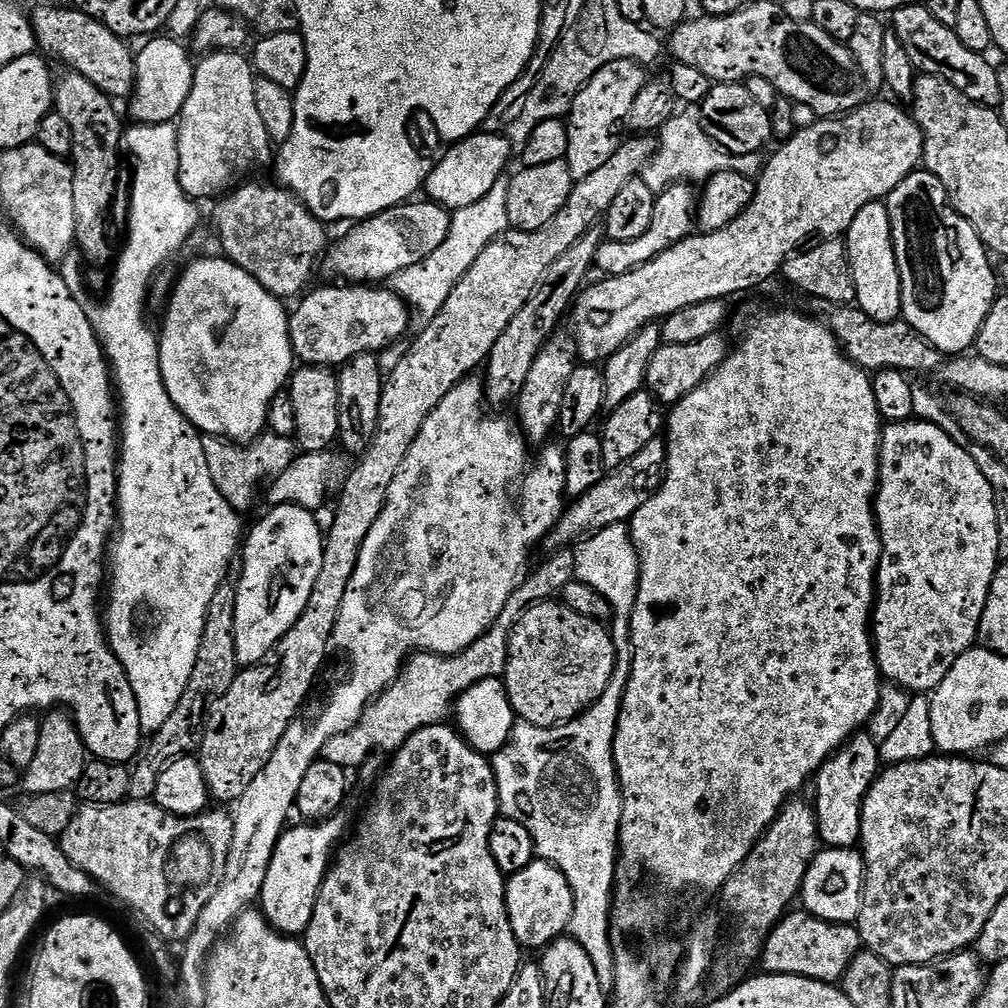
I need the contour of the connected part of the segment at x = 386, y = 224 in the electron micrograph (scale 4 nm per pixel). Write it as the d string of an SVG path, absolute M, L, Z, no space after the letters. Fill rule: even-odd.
M405 202L396 208L388 208L385 212L379 212L377 216L370 216L366 220L353 223L352 228L340 241L333 243L325 251L322 257L322 268L332 276L341 276L344 282L384 282L393 276L397 276L402 270L422 262L422 258L430 258L442 242L450 234L452 225L452 212L443 208L440 204L423 202Z

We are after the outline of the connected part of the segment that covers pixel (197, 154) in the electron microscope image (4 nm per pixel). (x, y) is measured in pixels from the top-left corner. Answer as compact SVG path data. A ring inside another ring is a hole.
M209 52L203 57L204 60L195 65L192 74L192 89L186 98L186 106L180 111L178 117L178 127L176 133L178 134L178 162L180 163L180 185L186 195L192 197L197 202L203 200L211 201L213 198L223 197L225 194L233 191L245 179L247 172L252 172L264 159L271 157L274 152L274 145L272 139L268 136L266 130L266 122L262 122L262 114L258 114L258 101L254 98L254 86L256 85L258 76L254 71L253 65L240 52Z

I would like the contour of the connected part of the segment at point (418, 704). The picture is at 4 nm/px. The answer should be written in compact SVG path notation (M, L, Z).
M560 546L555 551L556 553L549 560L541 562L540 569L537 572L536 569L529 571L528 577L522 582L522 586L518 586L518 590L514 590L514 594L510 594L510 598L506 602L502 612L498 614L498 618L471 646L461 652L454 653L453 656L446 657L437 656L435 652L415 653L405 663L396 681L382 695L377 696L369 704L368 709L362 714L360 721L350 730L346 730L342 734L330 738L330 742L326 742L322 758L326 762L332 762L344 769L353 770L353 768L359 769L368 760L380 754L376 752L394 754L404 745L406 738L410 738L418 730L422 730L426 726L445 723L453 715L456 701L460 699L463 692L470 690L470 686L474 686L483 680L494 680L503 677L506 670L506 662L508 661L508 639L514 630L516 619L520 617L520 613L533 604L543 604L551 601L575 577L575 554L573 549L568 546Z

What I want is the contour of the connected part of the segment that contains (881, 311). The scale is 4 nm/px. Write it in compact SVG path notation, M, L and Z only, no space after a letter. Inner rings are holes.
M875 200L858 210L846 233L846 247L856 291L855 307L878 322L901 319L902 282L898 274L898 258L894 254L890 214L884 200Z

